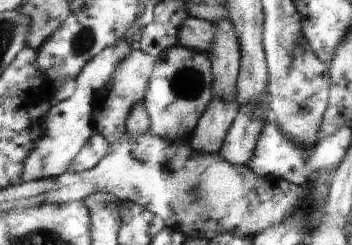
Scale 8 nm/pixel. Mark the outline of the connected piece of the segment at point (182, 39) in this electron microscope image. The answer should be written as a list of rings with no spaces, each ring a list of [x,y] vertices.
[[[189,16],[180,28],[178,44],[191,50],[209,53],[215,36],[214,24]]]

